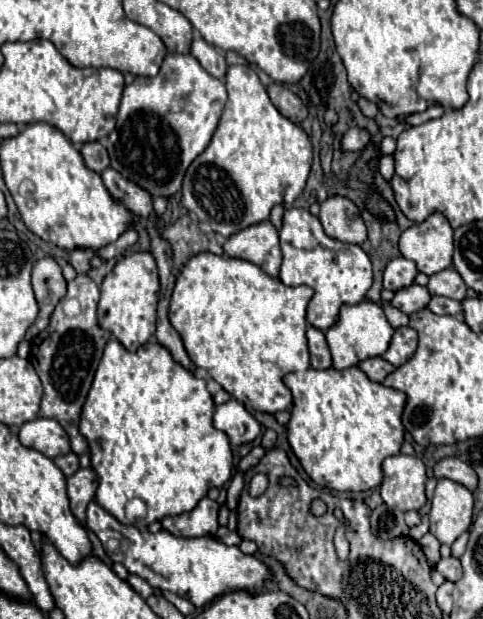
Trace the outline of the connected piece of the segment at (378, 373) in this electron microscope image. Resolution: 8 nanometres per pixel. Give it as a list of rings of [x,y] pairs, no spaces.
[[[367,358],[367,360],[361,360],[357,366],[359,366],[373,382],[383,382],[383,378],[385,378],[389,372],[395,370],[395,368],[393,368],[389,362],[385,362],[383,358]]]

